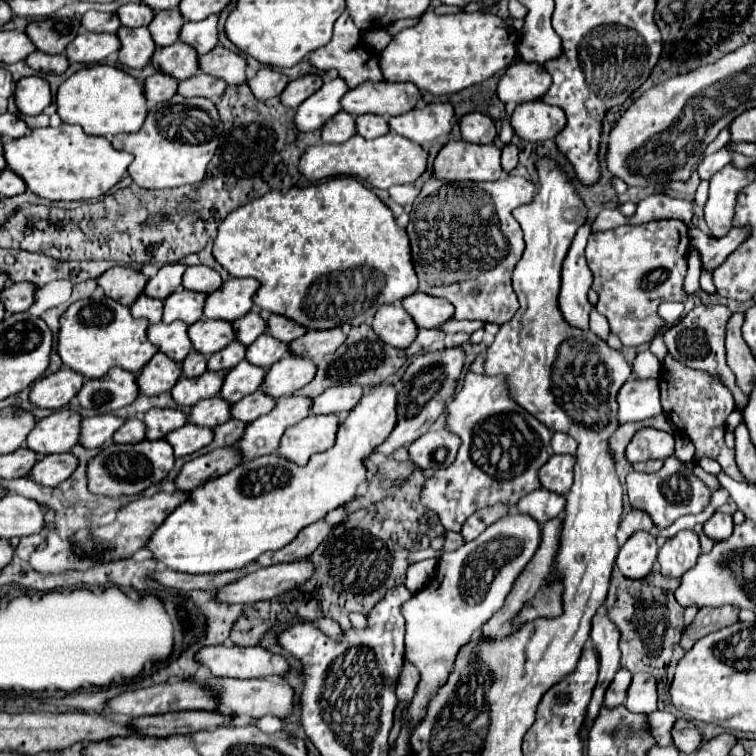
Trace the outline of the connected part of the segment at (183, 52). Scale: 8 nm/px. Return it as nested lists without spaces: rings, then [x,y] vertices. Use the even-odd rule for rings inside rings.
[[[176,41],[174,45],[168,47],[158,47],[152,55],[152,65],[158,71],[176,77],[178,81],[190,79],[200,69],[198,53],[184,41]]]

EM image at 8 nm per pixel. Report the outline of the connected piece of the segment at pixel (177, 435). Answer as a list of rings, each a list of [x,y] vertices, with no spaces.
[[[188,423],[188,425],[168,433],[166,439],[168,439],[168,443],[172,443],[176,457],[186,457],[186,455],[192,455],[192,453],[200,451],[202,447],[210,445],[214,439],[214,431],[208,427]]]

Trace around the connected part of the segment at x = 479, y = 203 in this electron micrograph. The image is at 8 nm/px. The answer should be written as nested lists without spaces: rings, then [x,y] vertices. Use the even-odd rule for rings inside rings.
[[[506,175],[498,181],[440,181],[428,179],[412,205],[410,223],[406,227],[412,247],[414,269],[418,273],[420,291],[432,297],[448,299],[454,307],[454,319],[478,319],[484,323],[508,323],[518,311],[518,299],[510,285],[512,271],[520,261],[520,225],[512,217],[512,211],[534,199],[536,187],[522,179]]]

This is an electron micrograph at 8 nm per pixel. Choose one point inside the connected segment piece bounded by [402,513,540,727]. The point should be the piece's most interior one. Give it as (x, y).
(471, 583)

